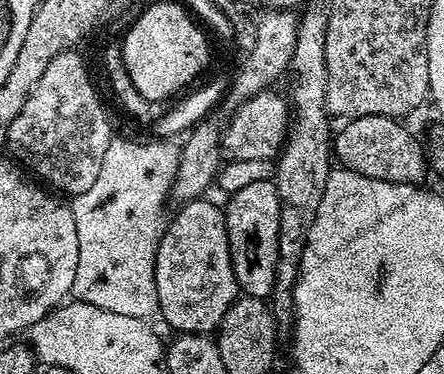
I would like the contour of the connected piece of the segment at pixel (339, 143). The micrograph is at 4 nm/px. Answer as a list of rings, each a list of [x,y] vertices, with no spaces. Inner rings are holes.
[[[364,115],[350,119],[341,132],[331,139],[331,151],[342,168],[354,171],[357,175],[382,179],[388,183],[424,184],[427,175],[427,151],[405,127],[399,127],[394,116]],[[422,147],[422,148],[421,148]]]

